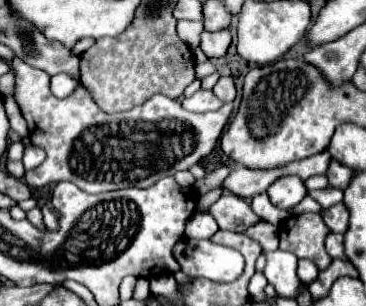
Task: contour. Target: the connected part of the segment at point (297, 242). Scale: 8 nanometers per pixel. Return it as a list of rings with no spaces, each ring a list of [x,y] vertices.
[[[299,214],[297,218],[295,216],[289,216],[285,222],[281,222],[279,226],[279,248],[281,250],[287,250],[287,252],[293,252],[297,258],[309,258],[317,264],[319,270],[327,268],[331,264],[331,256],[327,254],[325,250],[325,236],[329,234],[329,228],[323,224],[321,220],[321,214]]]

